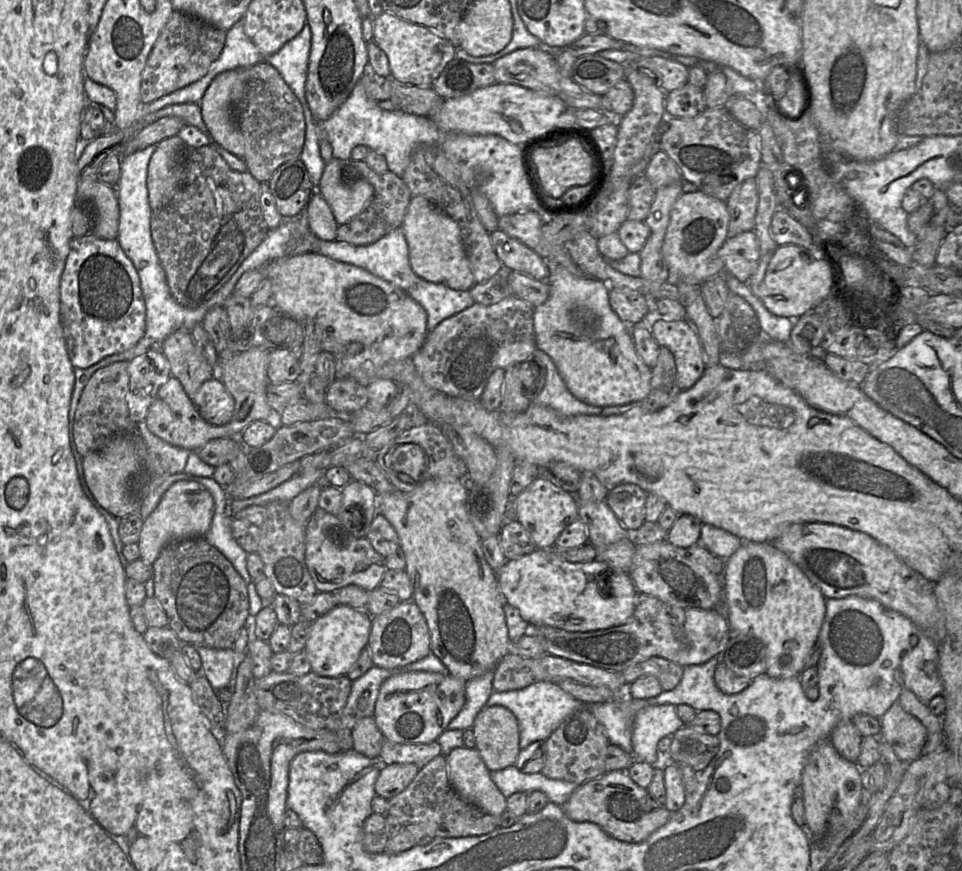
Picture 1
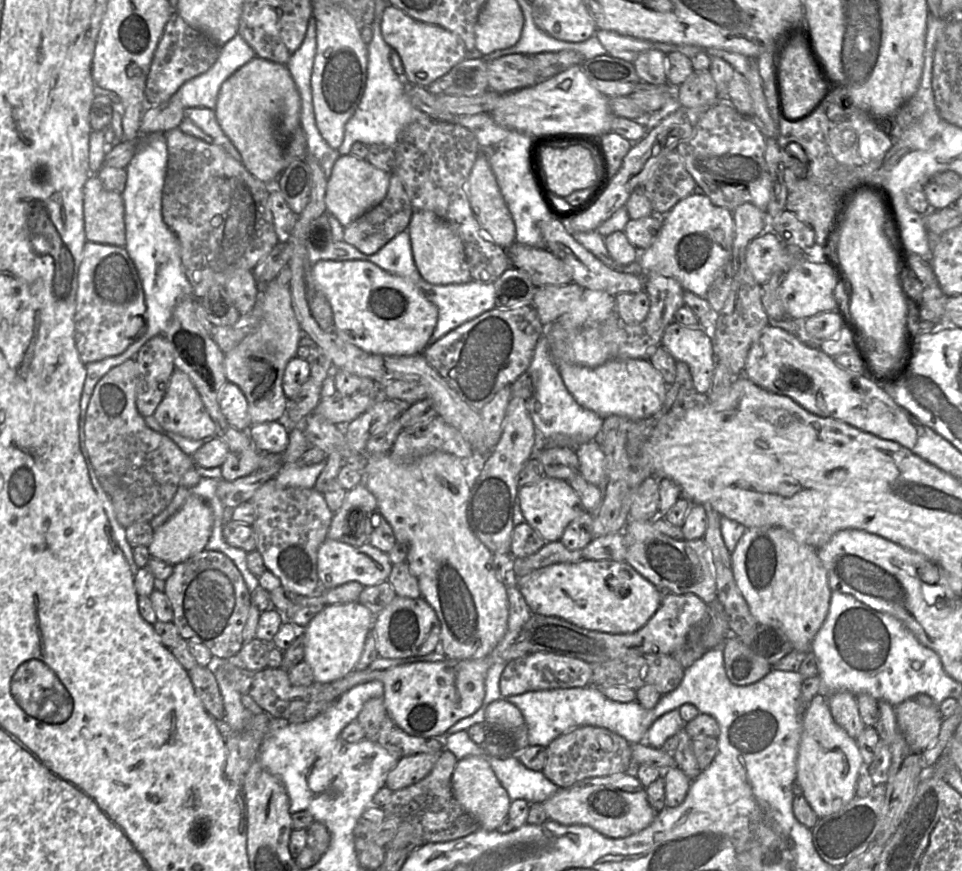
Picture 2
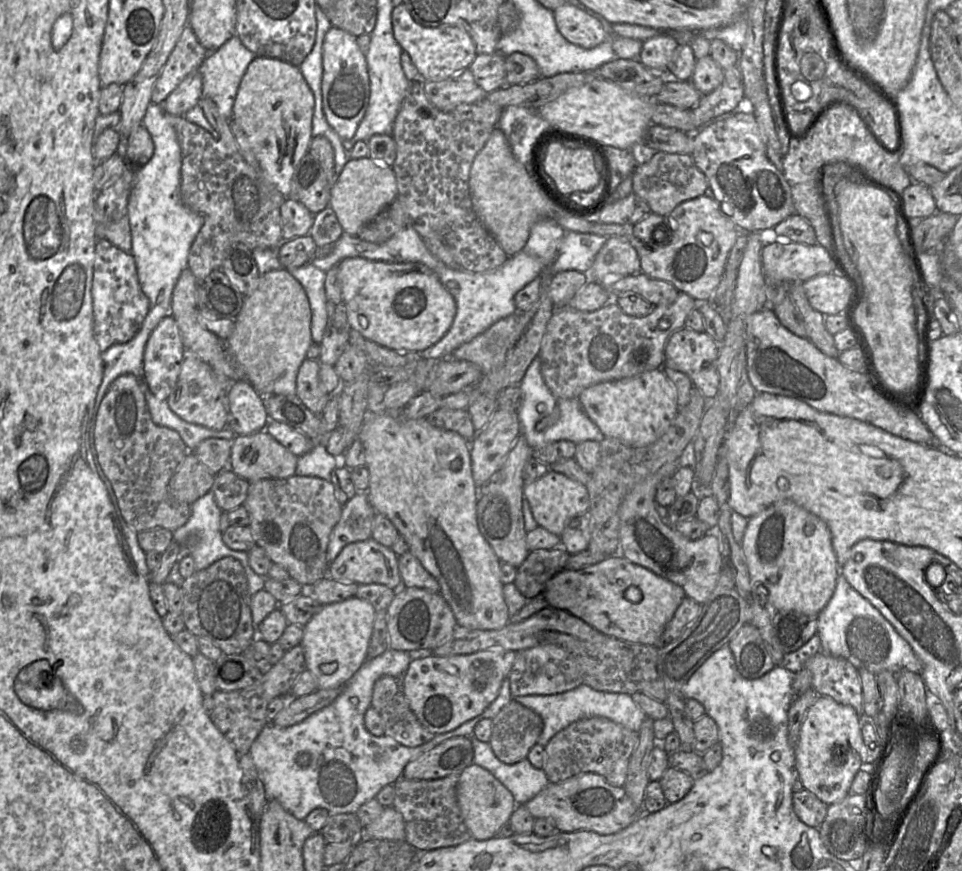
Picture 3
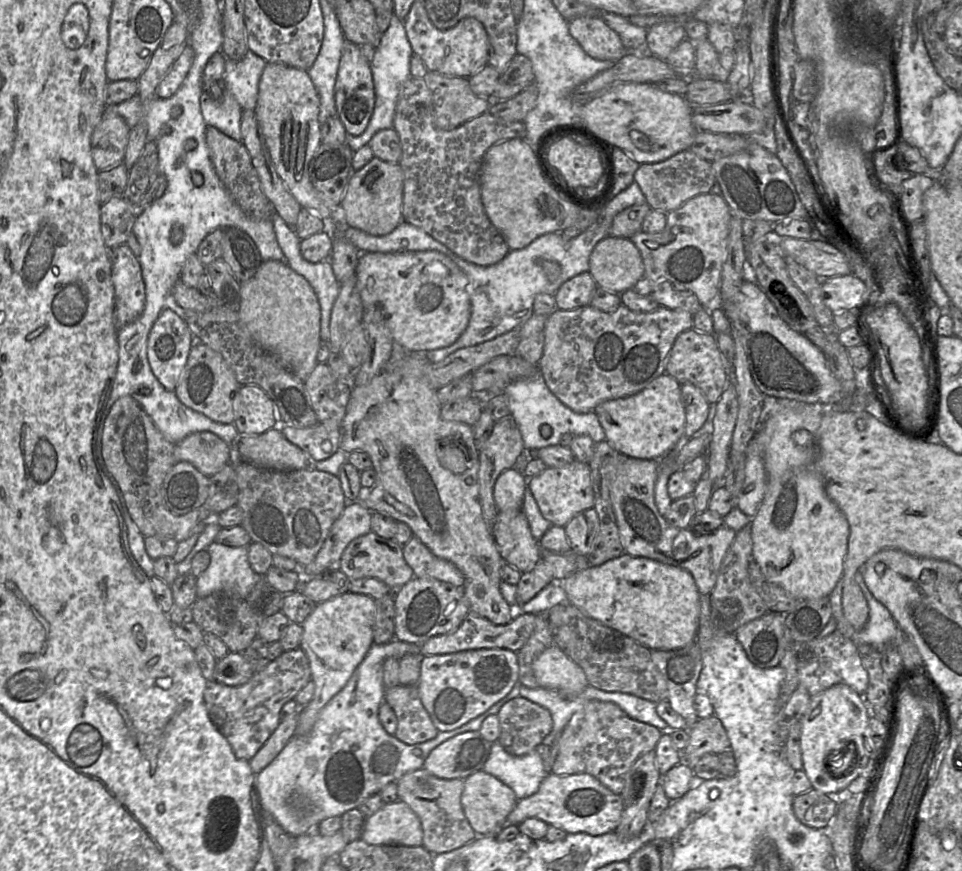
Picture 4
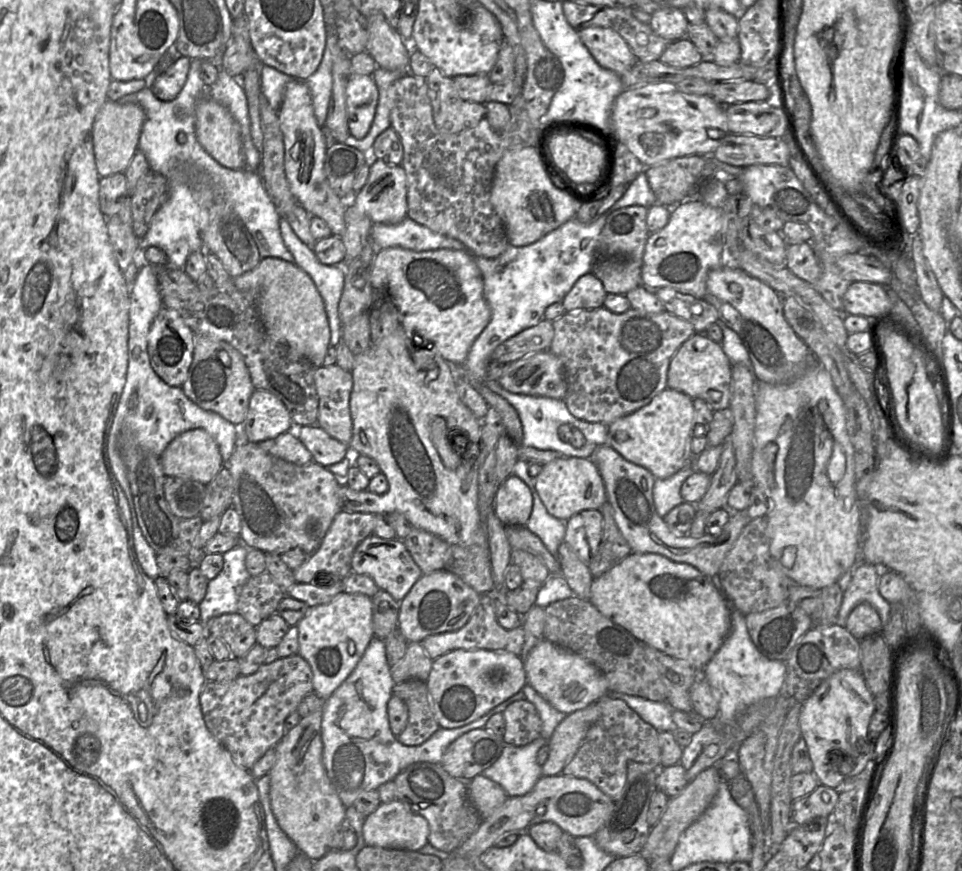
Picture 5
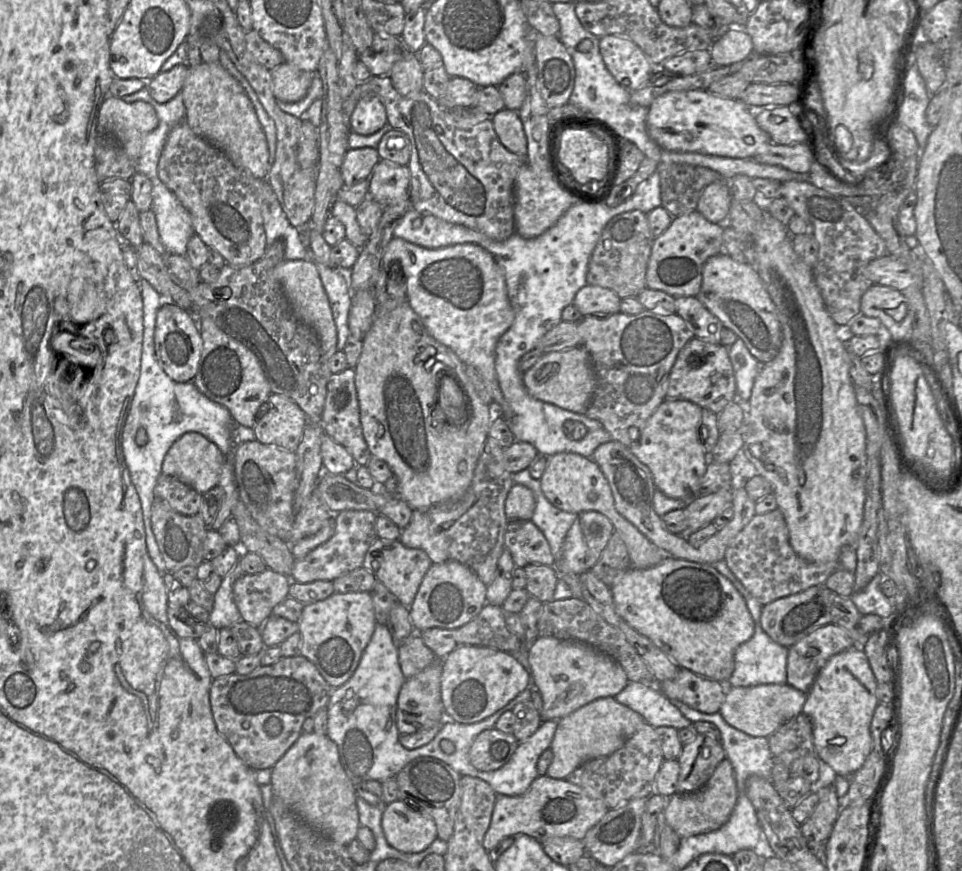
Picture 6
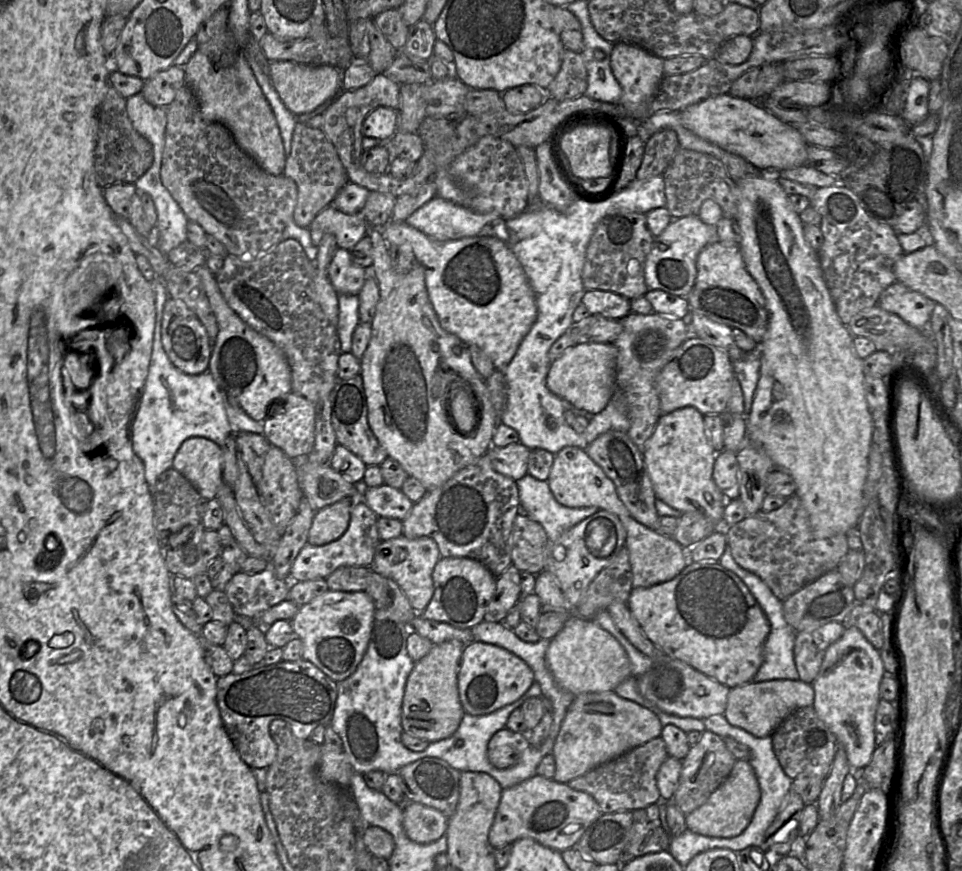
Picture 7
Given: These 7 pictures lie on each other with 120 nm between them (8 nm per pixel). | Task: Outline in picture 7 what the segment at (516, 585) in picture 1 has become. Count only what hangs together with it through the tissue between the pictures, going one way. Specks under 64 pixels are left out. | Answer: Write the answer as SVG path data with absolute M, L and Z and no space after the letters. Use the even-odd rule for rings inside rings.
M718 561L689 562L688 565L673 579L647 588L633 588L627 606L638 621L645 635L665 655L681 660L694 669L704 673L713 680L731 688L752 681L764 659L764 644L770 632L770 624L760 605L749 591L745 583L732 571L724 568Z

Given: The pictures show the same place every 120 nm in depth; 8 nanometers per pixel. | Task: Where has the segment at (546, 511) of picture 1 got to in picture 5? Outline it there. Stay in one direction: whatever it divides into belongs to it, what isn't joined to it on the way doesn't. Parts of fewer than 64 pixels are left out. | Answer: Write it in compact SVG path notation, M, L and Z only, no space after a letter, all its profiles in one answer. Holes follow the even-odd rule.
M558 457L548 464L543 465L542 471L534 480L536 491L548 513L562 521L567 521L573 515L584 510L600 510L603 504L607 502L607 493L603 478L596 463L591 458Z

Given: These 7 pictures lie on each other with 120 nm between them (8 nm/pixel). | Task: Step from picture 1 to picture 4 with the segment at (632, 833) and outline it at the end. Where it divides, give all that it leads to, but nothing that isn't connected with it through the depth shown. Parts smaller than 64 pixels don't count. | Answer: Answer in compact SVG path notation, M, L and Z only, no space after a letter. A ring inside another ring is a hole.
M549 773L535 794L517 801L506 818L505 826L519 825L528 818L537 818L567 833L599 836L617 828L622 811L621 795L614 794L594 776L586 773L564 776Z

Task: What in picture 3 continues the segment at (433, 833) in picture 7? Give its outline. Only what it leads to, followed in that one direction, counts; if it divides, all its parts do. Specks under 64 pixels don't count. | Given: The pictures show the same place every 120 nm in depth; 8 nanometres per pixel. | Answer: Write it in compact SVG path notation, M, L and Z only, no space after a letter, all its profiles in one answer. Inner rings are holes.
M389 806L382 814L367 825L364 830L364 840L405 840L405 821L400 812Z

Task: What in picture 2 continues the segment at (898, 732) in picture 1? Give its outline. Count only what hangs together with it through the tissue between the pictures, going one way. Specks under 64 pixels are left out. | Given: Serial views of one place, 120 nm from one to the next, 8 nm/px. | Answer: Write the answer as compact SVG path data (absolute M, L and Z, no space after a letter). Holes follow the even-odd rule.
M908 699L895 707L898 729L912 751L927 749L937 738L942 715L936 707L925 707Z

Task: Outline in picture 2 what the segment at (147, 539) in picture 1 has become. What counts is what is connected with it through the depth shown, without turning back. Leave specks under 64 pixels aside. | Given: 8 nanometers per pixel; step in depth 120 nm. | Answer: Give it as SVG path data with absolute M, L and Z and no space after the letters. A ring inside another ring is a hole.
M191 495L181 509L163 525L154 530L148 551L155 558L172 565L184 562L205 549L213 527L213 515L209 505L199 496Z

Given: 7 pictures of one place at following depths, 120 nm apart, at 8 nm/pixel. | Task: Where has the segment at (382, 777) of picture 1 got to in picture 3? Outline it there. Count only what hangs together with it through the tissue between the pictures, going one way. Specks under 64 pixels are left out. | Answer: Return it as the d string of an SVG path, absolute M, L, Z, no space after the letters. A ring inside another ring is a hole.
M454 737L437 745L410 761L402 778L408 780L434 780L460 774L473 764L474 750L469 737Z

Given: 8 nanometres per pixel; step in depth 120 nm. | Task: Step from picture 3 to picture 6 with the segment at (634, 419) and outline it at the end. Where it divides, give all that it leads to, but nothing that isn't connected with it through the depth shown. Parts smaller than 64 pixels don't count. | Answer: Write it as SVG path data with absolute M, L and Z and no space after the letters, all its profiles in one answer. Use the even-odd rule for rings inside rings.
M665 399L646 421L639 438L628 449L651 472L656 489L672 499L690 502L699 496L700 482L709 463L699 438L702 409L687 400Z

